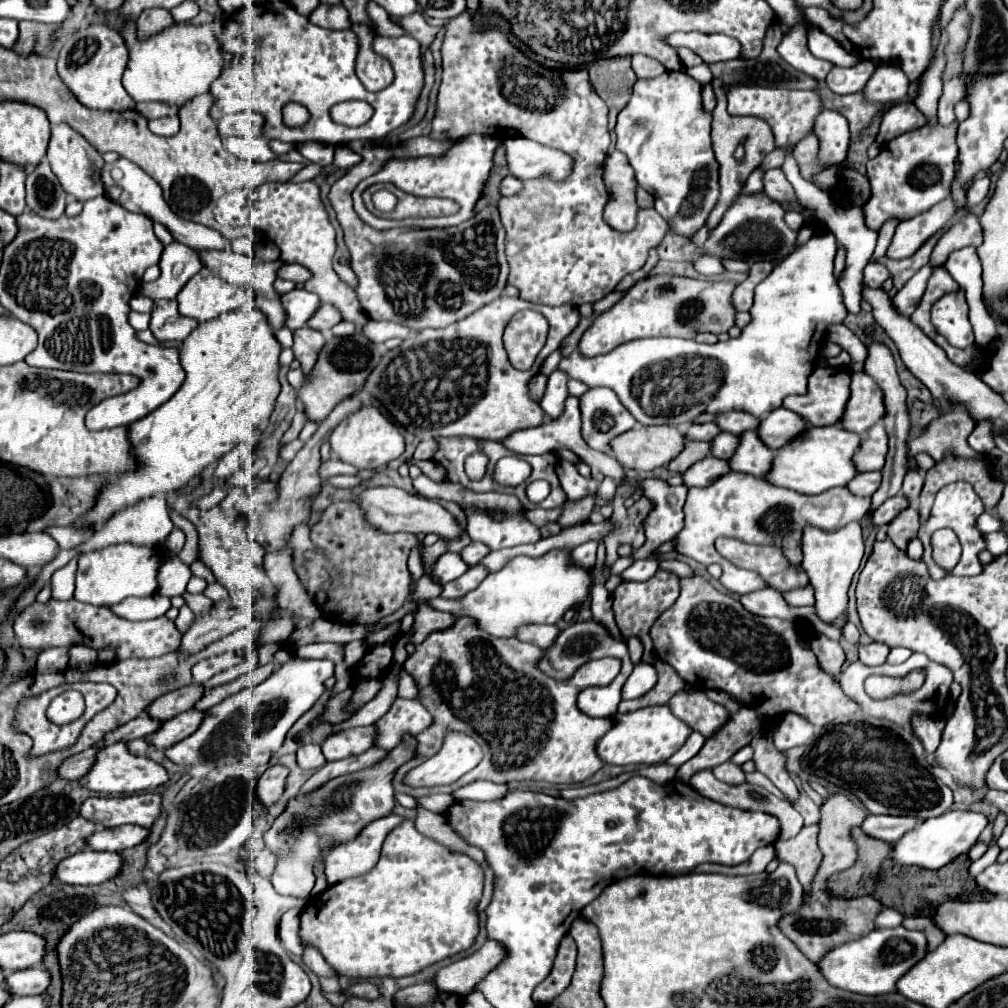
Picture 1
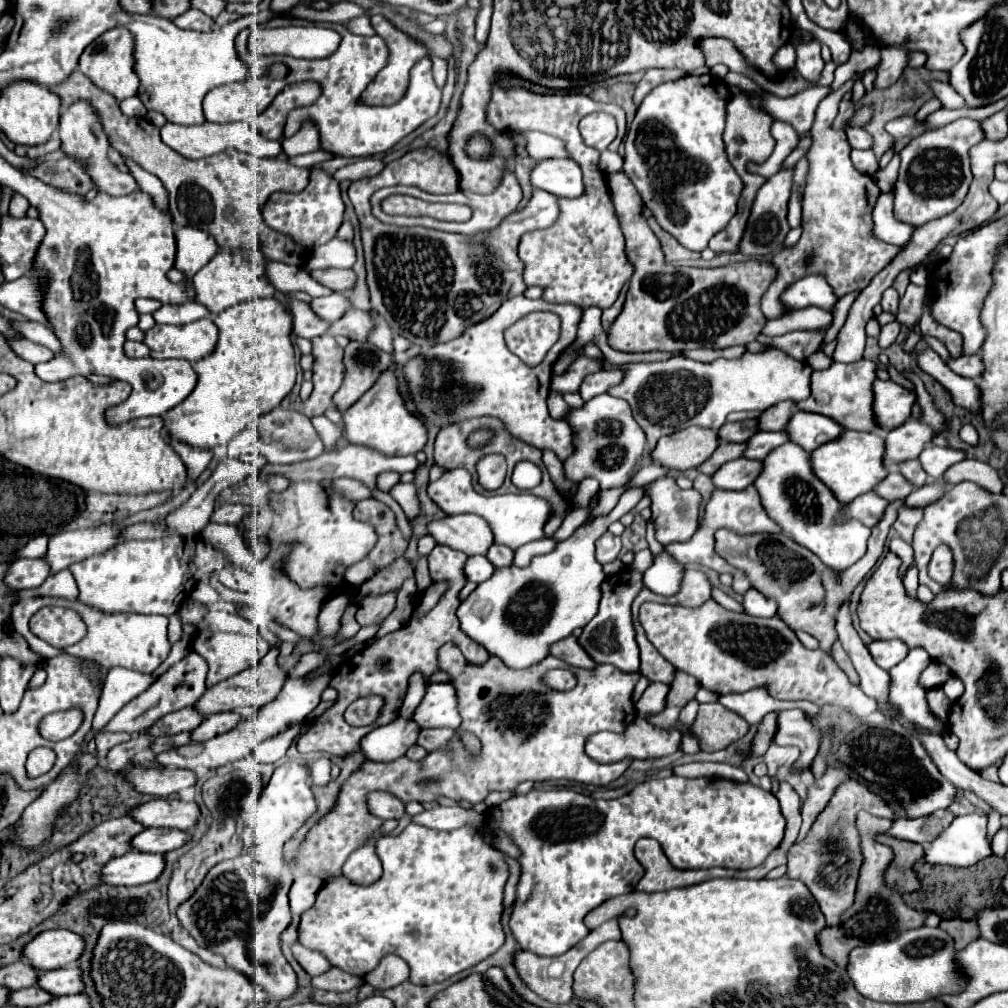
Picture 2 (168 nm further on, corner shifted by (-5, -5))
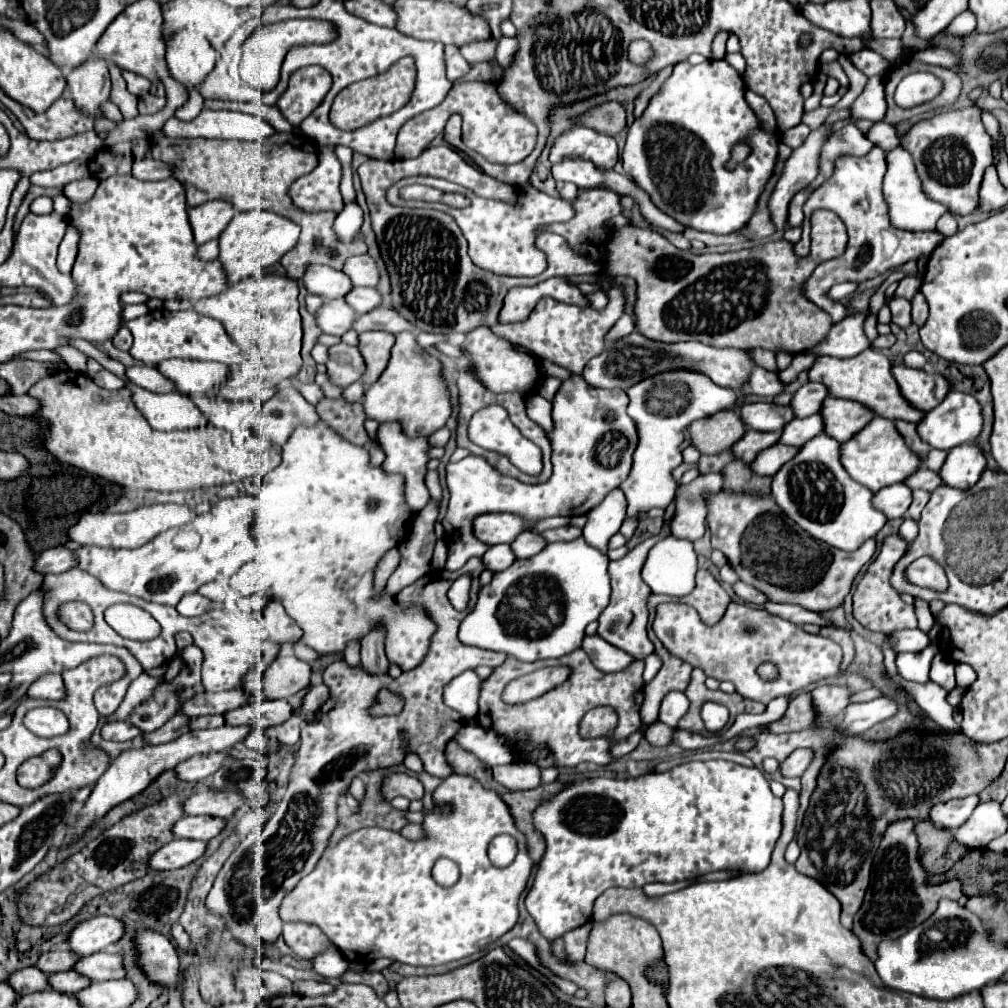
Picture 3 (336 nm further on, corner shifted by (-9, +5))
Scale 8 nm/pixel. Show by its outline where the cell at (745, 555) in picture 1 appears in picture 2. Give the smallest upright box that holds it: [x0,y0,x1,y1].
[716,500,900,654]

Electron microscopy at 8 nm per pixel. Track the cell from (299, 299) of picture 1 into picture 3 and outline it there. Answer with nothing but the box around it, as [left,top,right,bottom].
[346,288,382,314]

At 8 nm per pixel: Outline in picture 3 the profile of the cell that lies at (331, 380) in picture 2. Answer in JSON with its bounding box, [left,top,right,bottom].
[326,342,364,386]

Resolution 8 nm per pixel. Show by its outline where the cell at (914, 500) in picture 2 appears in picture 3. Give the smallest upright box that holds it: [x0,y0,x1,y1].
[940,442,986,490]

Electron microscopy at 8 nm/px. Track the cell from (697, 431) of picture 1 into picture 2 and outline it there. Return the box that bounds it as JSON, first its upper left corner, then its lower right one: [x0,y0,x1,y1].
[718,420,756,442]

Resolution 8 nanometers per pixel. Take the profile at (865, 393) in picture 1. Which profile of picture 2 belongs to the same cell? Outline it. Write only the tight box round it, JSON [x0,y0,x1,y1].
[872,380,914,432]

